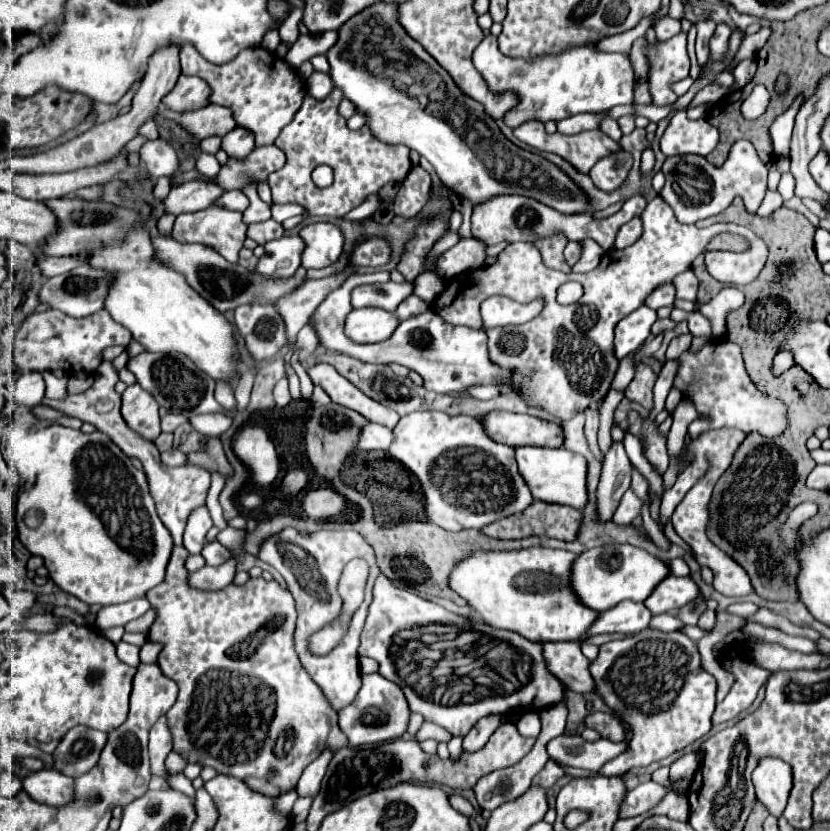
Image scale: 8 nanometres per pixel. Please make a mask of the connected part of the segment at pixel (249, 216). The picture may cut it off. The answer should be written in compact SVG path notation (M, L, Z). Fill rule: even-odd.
M247 185L247 187L243 189L243 193L245 193L245 195L249 197L249 201L251 201L251 205L243 211L243 217L245 217L245 223L247 223L247 225L271 219L271 207L259 199L255 185Z

